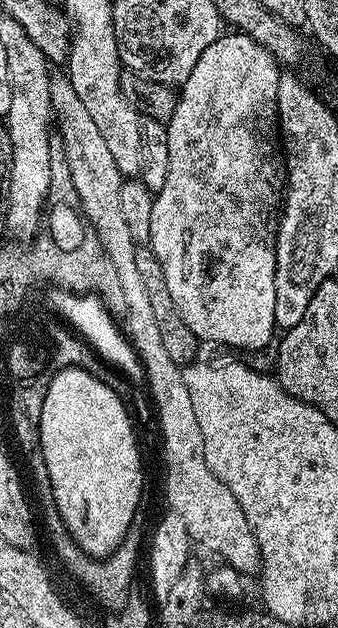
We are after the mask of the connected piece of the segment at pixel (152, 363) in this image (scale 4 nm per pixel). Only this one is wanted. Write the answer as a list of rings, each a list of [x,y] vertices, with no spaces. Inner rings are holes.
[[[66,75],[51,77],[49,99],[58,140],[59,137],[63,140],[63,161],[67,164],[75,197],[79,200],[78,208],[94,230],[95,239],[101,243],[105,255],[109,255],[113,267],[117,267],[117,276],[125,294],[125,315],[121,325],[143,364],[145,385],[151,388],[149,401],[157,414],[158,436],[163,436],[170,512],[181,515],[185,531],[189,531],[196,546],[204,545],[209,552],[223,557],[219,559],[241,574],[258,574],[261,569],[259,544],[249,527],[249,519],[245,519],[245,511],[241,511],[241,503],[237,503],[233,491],[229,491],[229,487],[225,487],[225,483],[221,483],[221,479],[209,471],[209,463],[205,463],[205,439],[201,439],[201,426],[197,424],[197,415],[193,412],[193,399],[189,399],[189,387],[185,387],[183,370],[173,363],[173,359],[169,359],[165,343],[161,343],[161,327],[157,327],[145,282],[141,280],[137,268],[137,244],[129,235],[121,211],[121,187],[125,180],[123,172],[113,160],[105,139],[101,139],[101,130],[97,128],[97,123],[93,123],[93,115],[89,115],[89,110],[81,104],[81,98],[77,91],[73,91],[73,83]]]

